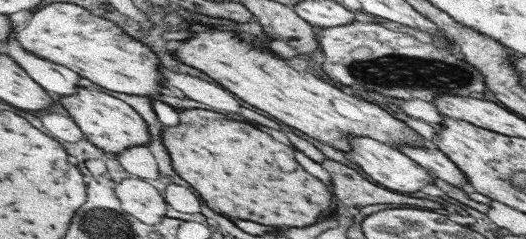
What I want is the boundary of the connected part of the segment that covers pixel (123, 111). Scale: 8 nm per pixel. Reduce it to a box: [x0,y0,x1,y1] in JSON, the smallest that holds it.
[60,87,149,156]

